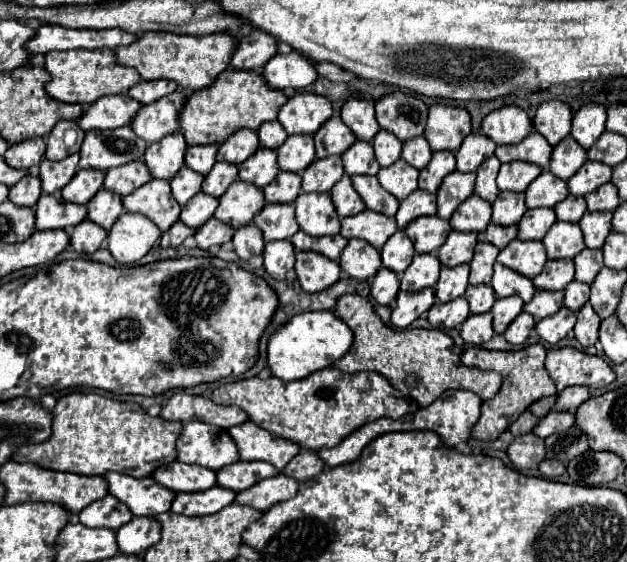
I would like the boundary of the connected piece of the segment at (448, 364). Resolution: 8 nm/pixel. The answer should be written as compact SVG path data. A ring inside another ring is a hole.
M344 295L334 313L354 329L350 353L336 363L336 369L344 373L376 371L384 375L400 393L404 393L404 397L414 399L420 407L428 407L448 389L468 389L478 393L484 401L492 399L500 391L502 377L492 371L462 365L460 355L454 351L454 339L446 331L388 327L374 313L372 303L360 295Z

